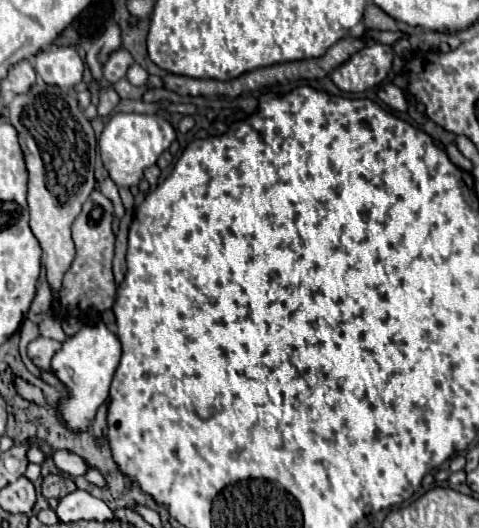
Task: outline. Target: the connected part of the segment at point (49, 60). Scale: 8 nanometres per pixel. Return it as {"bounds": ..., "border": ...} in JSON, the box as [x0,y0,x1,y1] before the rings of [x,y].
{"bounds":[33,48,83,88],"border":[[[51,48],[33,58],[35,72],[51,86],[73,88],[83,78],[83,60],[75,48]]]}

